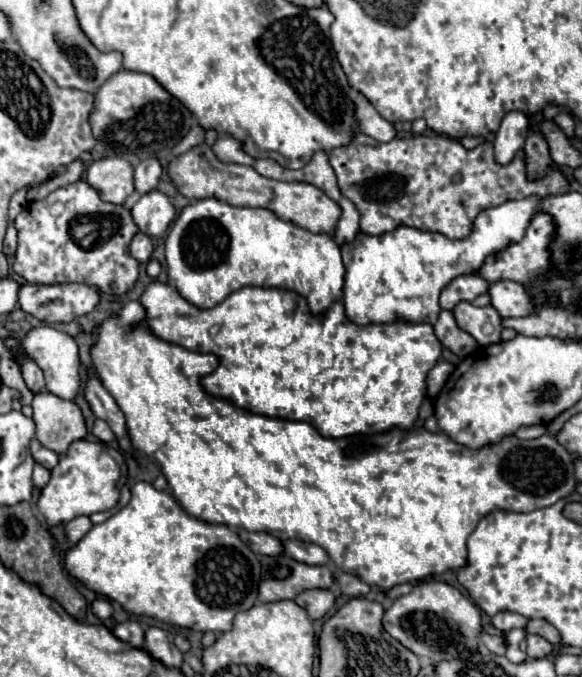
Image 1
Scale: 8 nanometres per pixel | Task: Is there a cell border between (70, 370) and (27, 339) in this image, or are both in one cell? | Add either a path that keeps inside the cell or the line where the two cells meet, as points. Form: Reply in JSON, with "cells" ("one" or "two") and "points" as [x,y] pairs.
{"cells":"one","points":[[53,349]]}

